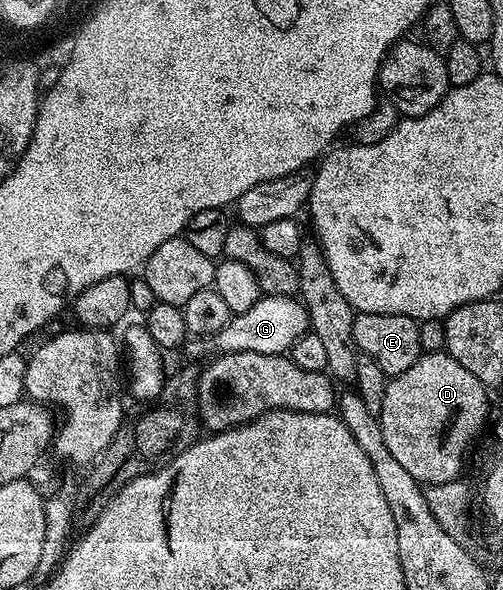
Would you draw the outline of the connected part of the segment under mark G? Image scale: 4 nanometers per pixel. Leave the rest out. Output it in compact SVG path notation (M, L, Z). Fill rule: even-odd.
M263 295L257 305L245 309L245 313L232 315L231 319L216 335L210 336L209 343L215 353L244 351L266 355L287 355L302 335L308 334L307 309L298 298L289 295Z

